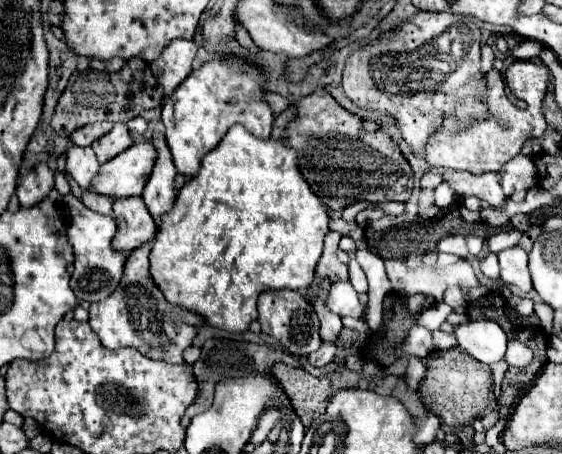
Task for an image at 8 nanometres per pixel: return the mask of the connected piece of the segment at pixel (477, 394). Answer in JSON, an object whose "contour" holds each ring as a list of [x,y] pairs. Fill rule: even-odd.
{"contour":[[[459,346],[445,349],[445,351],[433,351],[425,359],[425,379],[419,385],[419,397],[423,405],[435,413],[443,425],[449,427],[465,427],[471,425],[473,419],[483,417],[489,407],[493,407],[493,379],[487,365],[475,361],[473,357],[467,357]]]}

